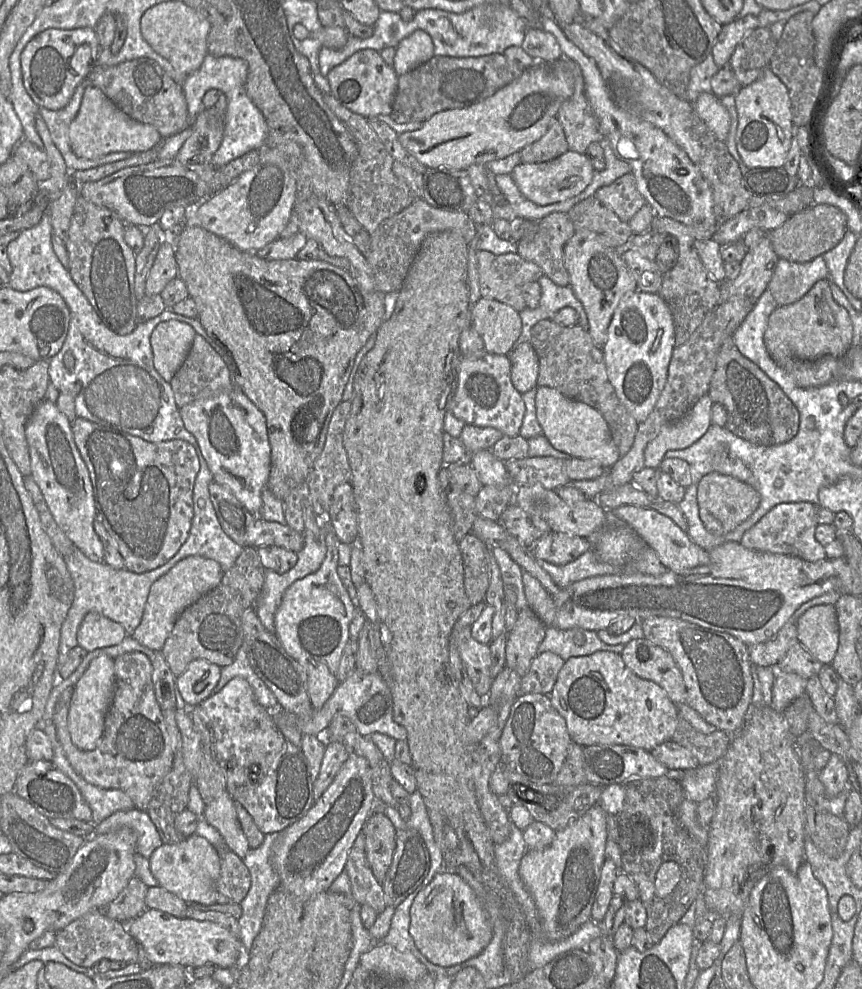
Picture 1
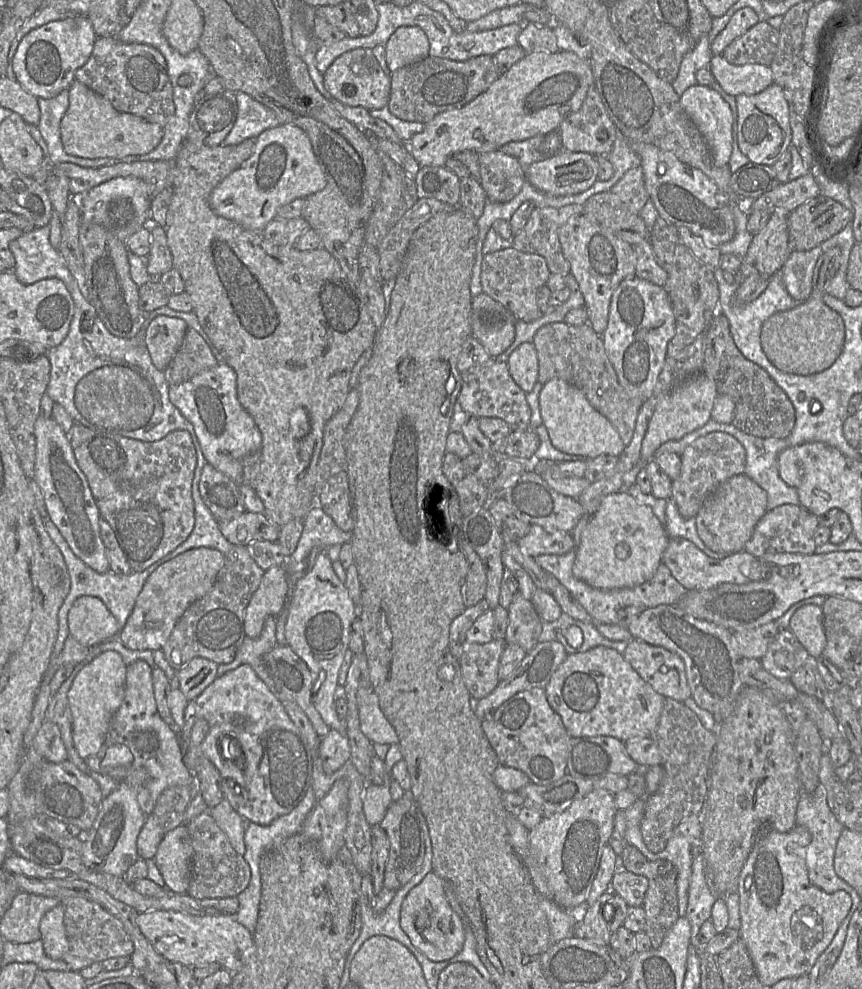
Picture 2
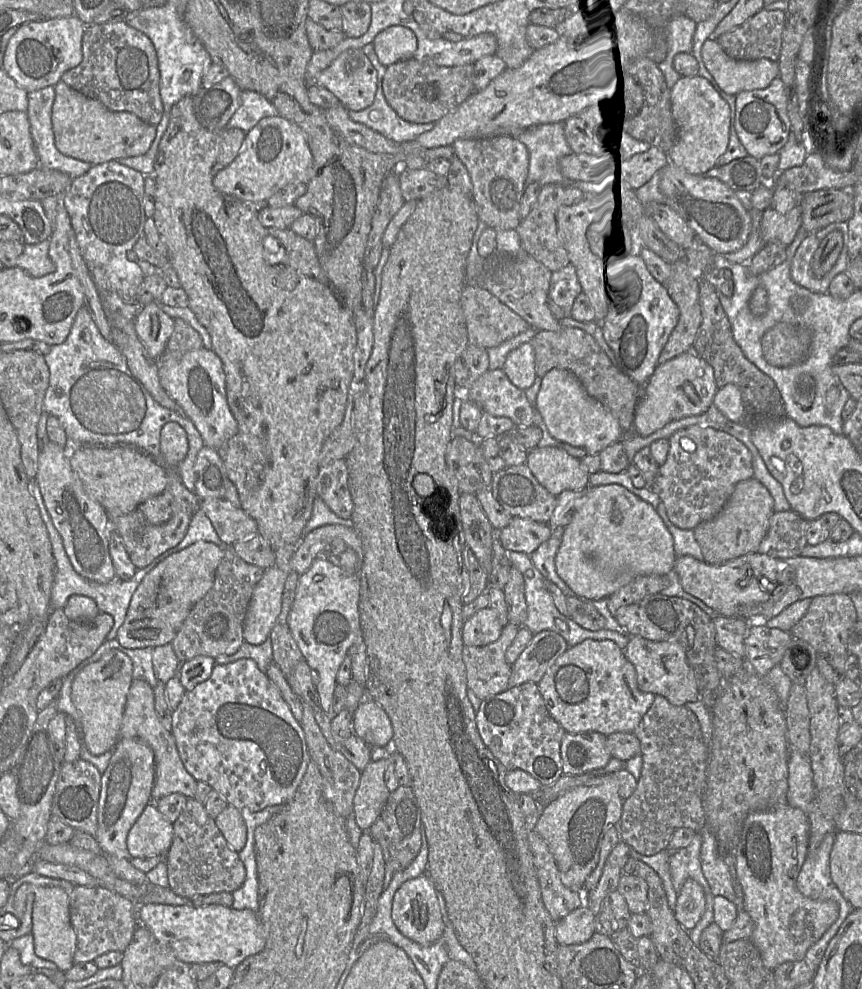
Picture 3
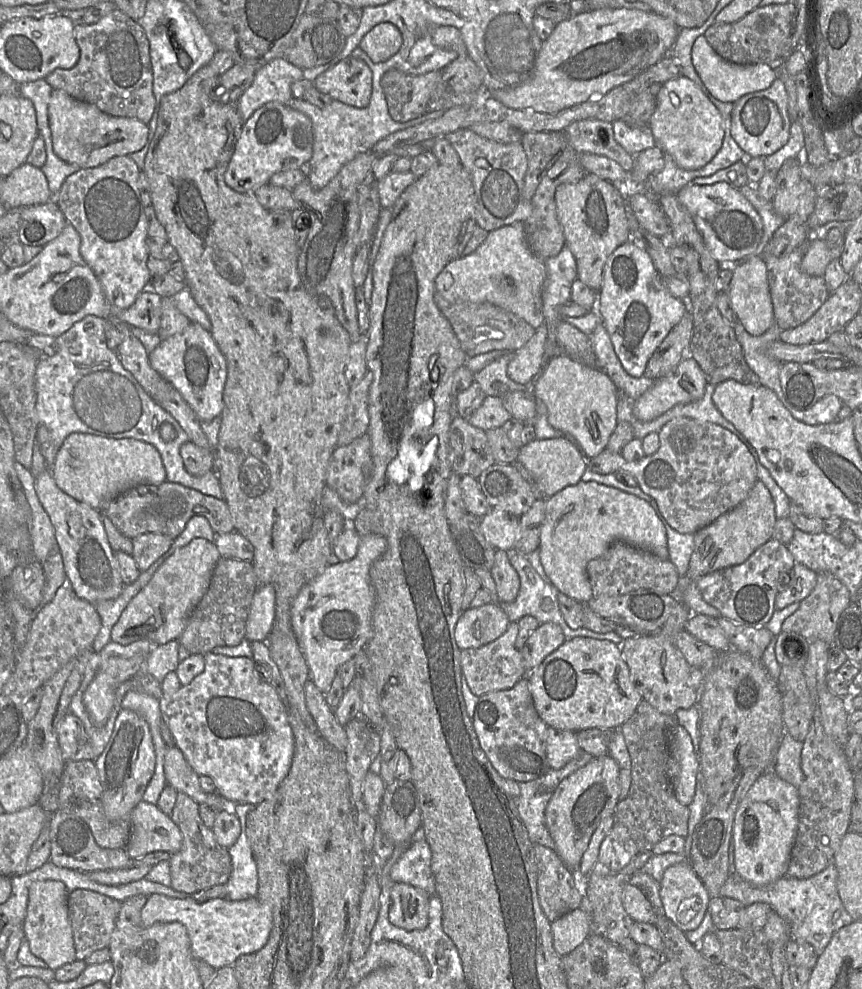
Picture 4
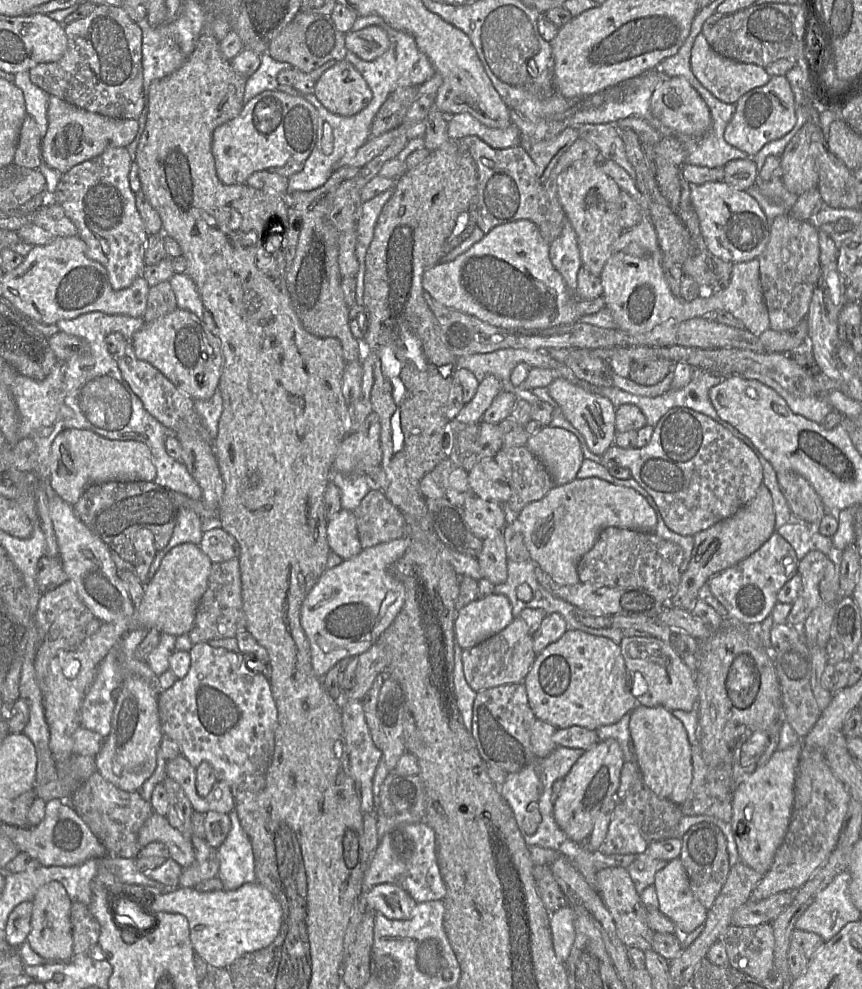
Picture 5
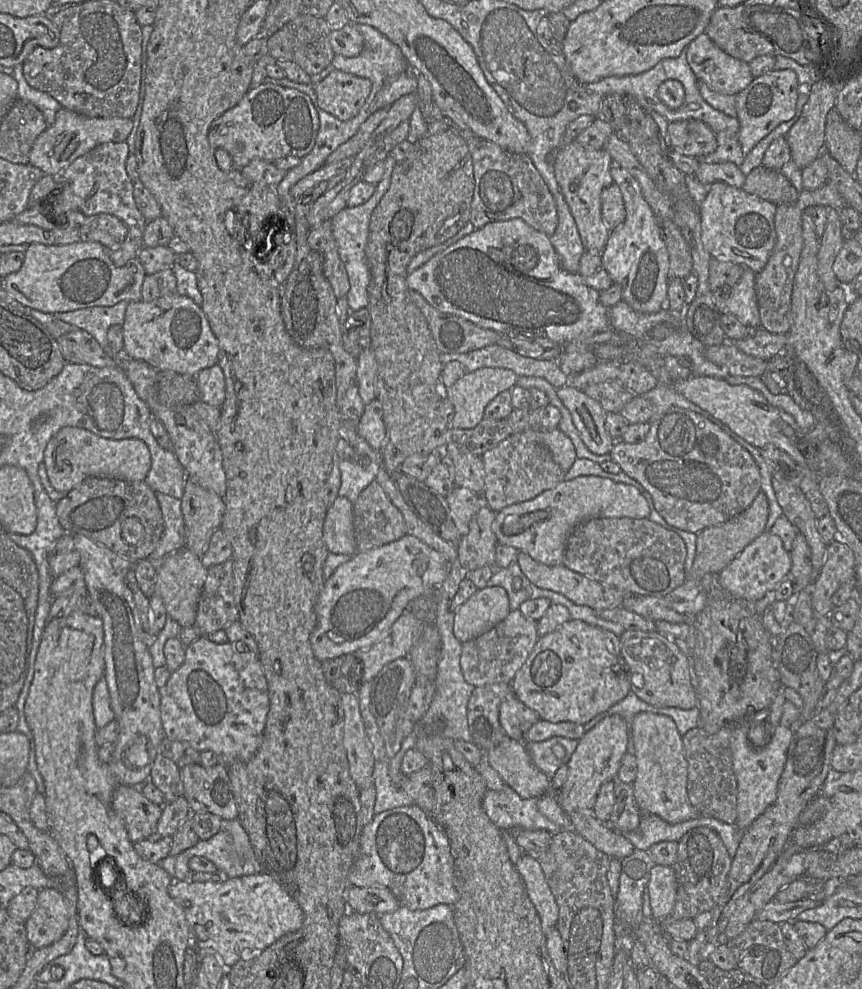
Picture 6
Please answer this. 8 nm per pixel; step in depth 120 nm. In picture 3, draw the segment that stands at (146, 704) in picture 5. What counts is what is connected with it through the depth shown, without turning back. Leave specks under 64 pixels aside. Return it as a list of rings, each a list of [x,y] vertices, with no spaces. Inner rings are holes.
[[[119,738],[107,768],[101,774],[95,840],[104,855],[131,859],[127,850],[127,835],[144,808],[152,802],[154,781],[155,761],[150,747],[139,740]]]

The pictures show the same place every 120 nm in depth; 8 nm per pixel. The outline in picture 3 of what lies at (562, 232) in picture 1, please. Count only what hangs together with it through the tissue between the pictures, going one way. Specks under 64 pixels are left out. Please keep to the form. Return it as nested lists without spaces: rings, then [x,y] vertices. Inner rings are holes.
[[[547,184],[542,186],[536,202],[527,217],[519,222],[517,229],[524,253],[542,263],[551,272],[560,270],[570,263],[567,251],[557,233],[556,212],[561,206],[571,206],[580,202],[586,195],[578,188]]]

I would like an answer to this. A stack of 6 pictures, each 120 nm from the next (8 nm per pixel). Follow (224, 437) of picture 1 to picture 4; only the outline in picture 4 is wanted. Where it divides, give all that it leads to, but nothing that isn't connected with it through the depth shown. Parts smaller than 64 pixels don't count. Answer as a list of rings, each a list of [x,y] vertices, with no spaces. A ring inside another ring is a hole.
[[[190,323],[181,333],[161,340],[148,359],[151,367],[180,393],[201,422],[221,416],[227,363],[209,330]]]

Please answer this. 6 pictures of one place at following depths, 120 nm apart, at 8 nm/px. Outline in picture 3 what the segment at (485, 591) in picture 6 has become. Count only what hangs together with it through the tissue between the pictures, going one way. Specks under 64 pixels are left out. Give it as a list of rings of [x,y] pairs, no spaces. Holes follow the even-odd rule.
[[[484,608],[464,621],[462,627],[462,640],[465,646],[485,646],[497,641],[503,630],[497,612]]]

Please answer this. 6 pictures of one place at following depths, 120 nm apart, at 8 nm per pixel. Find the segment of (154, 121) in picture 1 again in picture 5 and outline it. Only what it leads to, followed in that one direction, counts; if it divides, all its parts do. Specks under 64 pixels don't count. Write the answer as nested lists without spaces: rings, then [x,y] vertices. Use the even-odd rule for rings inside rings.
[[[97,5],[85,18],[64,25],[67,50],[56,62],[31,68],[32,83],[76,107],[113,119],[138,119],[145,106],[142,31],[121,6]]]

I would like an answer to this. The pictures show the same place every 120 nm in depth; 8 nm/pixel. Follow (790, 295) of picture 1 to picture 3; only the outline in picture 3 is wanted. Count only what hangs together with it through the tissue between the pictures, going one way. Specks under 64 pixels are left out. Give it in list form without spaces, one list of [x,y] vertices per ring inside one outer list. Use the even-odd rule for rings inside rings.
[[[815,233],[807,235],[790,265],[792,280],[812,293],[818,291],[816,280],[822,280],[822,278],[816,278],[812,272],[812,259],[820,243],[821,240],[816,237]]]

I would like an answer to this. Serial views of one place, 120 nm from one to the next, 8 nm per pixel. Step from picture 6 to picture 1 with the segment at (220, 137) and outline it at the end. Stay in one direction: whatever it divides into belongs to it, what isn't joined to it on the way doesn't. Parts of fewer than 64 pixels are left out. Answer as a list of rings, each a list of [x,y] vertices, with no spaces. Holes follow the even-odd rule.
[[[259,148],[258,163],[200,205],[185,207],[182,226],[198,226],[244,252],[256,252],[280,237],[292,215],[297,180],[286,159],[273,148]]]

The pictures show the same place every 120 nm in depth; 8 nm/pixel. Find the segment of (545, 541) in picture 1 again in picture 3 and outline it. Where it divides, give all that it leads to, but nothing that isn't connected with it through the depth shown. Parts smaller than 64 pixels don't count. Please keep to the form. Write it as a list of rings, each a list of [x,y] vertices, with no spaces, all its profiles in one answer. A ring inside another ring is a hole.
[[[513,517],[505,528],[496,531],[496,538],[506,551],[527,555],[532,554],[552,535],[548,524],[518,517]]]

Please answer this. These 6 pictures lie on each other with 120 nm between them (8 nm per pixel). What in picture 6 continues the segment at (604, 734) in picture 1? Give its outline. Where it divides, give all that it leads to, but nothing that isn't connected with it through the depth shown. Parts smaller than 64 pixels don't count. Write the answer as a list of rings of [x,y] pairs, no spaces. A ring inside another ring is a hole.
[[[574,619],[537,640],[533,651],[511,682],[511,687],[518,699],[537,712],[542,720],[579,725],[585,725],[608,711],[631,692],[629,668],[621,652],[620,638],[608,630]]]

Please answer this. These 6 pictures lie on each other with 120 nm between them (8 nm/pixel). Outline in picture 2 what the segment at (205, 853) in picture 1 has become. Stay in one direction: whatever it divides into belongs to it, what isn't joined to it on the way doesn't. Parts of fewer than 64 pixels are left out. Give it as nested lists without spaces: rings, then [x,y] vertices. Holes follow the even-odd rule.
[[[185,825],[164,835],[153,859],[167,889],[177,894],[187,894],[192,855],[191,840]]]

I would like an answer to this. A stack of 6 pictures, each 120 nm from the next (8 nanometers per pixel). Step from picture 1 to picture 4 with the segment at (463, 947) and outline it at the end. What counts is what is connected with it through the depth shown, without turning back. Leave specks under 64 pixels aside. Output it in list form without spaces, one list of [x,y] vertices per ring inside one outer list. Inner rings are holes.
[[[394,883],[390,890],[390,923],[405,930],[424,929],[428,924],[429,897],[412,885]]]

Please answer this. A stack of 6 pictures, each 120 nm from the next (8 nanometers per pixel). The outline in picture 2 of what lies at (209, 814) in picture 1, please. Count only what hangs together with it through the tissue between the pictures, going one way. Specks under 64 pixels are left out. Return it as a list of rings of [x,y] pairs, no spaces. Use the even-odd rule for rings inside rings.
[[[223,799],[218,805],[208,809],[218,827],[225,833],[233,849],[239,854],[245,853],[245,822],[232,808],[230,803]]]

